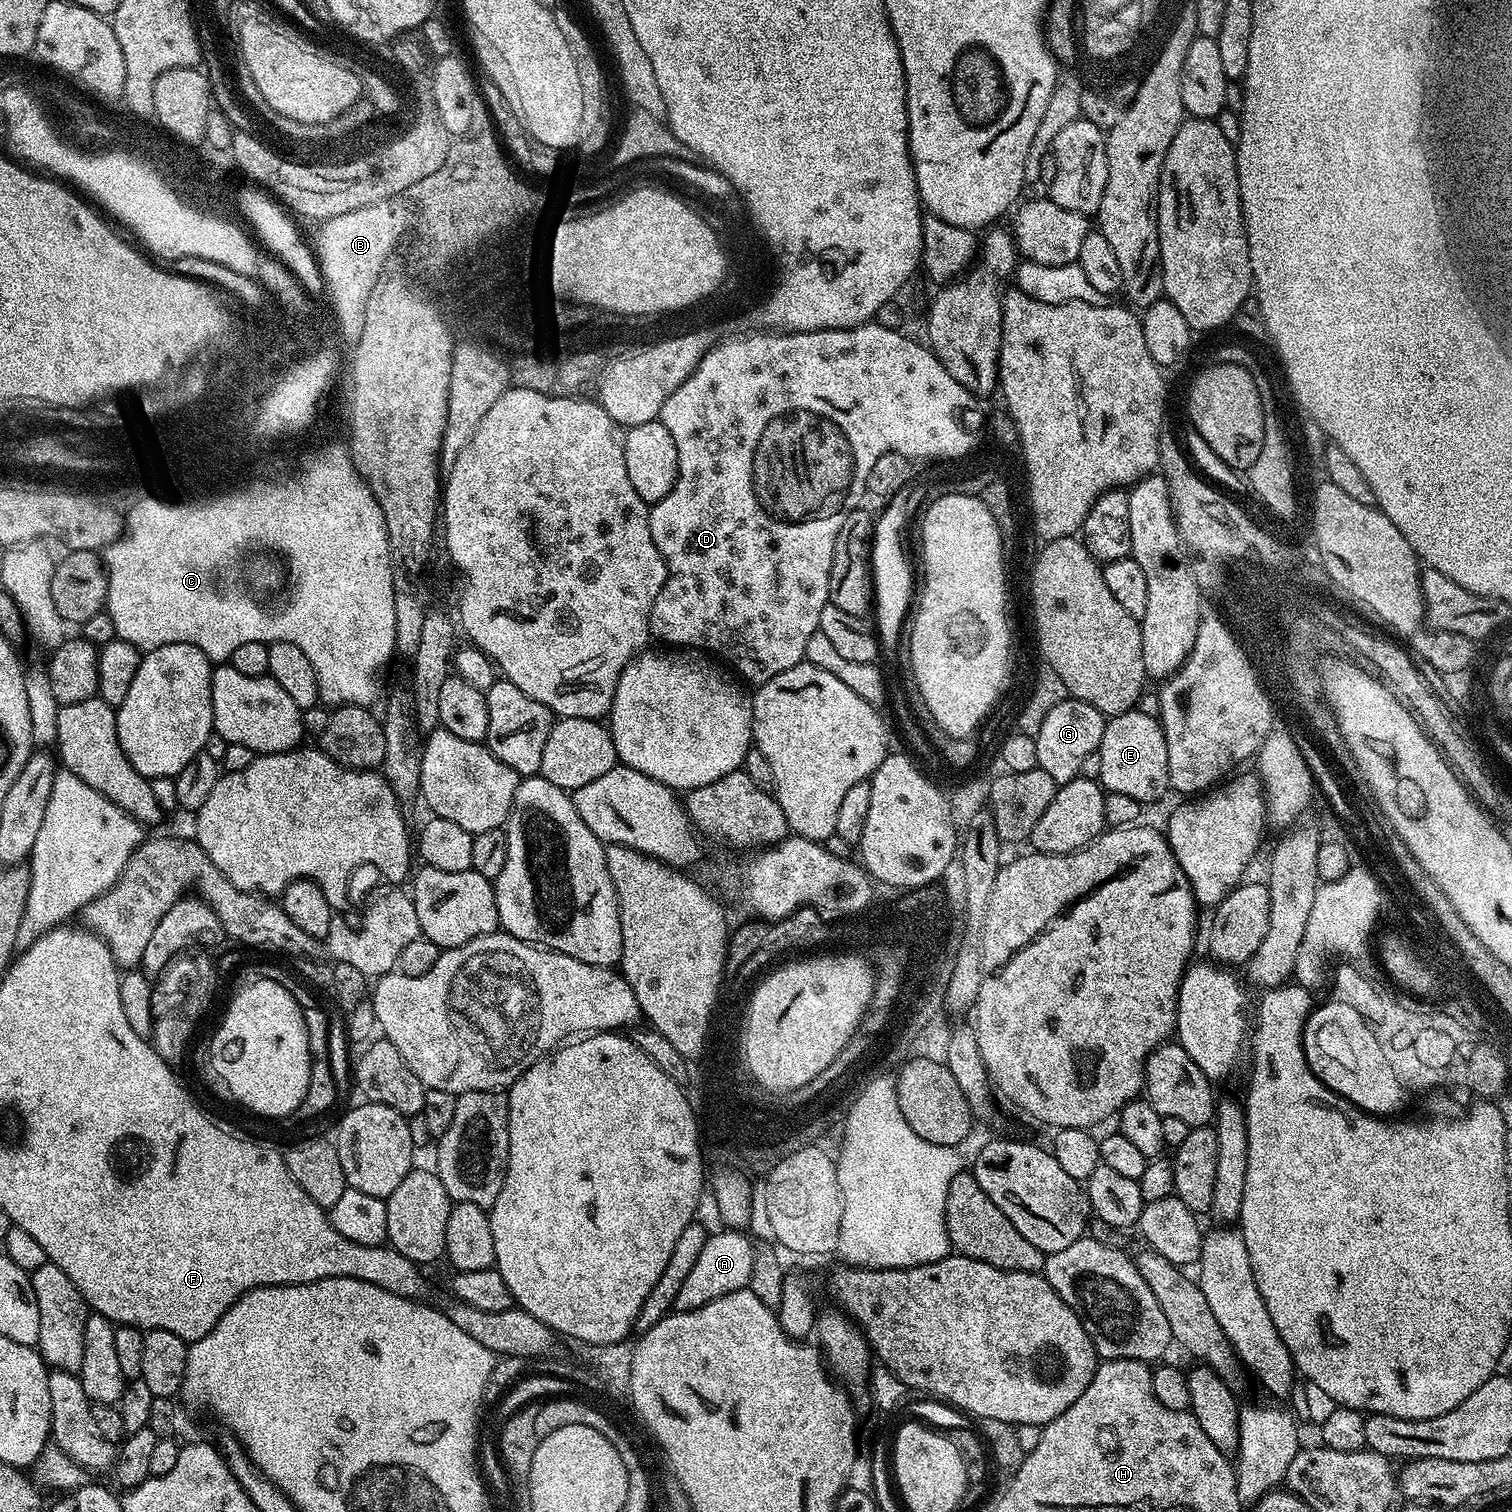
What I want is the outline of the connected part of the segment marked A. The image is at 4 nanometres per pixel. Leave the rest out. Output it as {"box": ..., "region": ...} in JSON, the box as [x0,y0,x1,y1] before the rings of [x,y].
{"box":[675,1230,754,1311],"region":[[[740,1230],[720,1231],[709,1235],[702,1254],[698,1254],[698,1262],[694,1262],[690,1274],[680,1283],[675,1311],[698,1310],[698,1306],[706,1306],[706,1302],[714,1302],[714,1298],[722,1298],[722,1294],[734,1294],[734,1290],[748,1287],[754,1263],[753,1241],[748,1241]]]}

